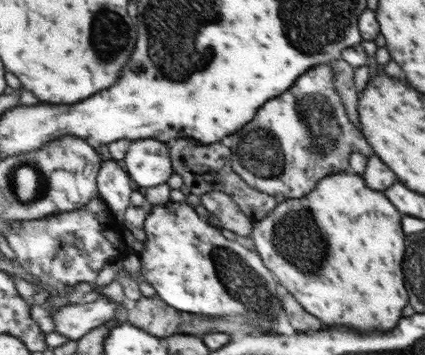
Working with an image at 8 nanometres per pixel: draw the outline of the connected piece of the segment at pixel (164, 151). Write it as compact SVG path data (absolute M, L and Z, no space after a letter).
M153 138L131 141L123 165L142 191L166 184L175 173L171 144Z

